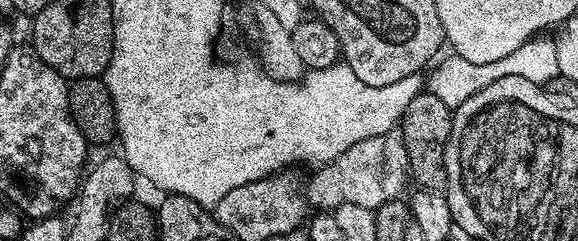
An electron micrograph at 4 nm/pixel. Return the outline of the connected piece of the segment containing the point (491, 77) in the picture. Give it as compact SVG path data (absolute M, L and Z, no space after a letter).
M533 37L522 45L514 49L513 53L508 53L499 61L487 62L478 65L476 62L467 61L462 56L455 53L449 54L432 73L430 77L429 92L441 98L450 108L460 107L461 103L468 100L476 92L480 92L494 81L501 80L502 77L522 76L528 81L534 81L541 85L546 81L556 79L559 76L558 57L555 56L554 41L548 37Z

